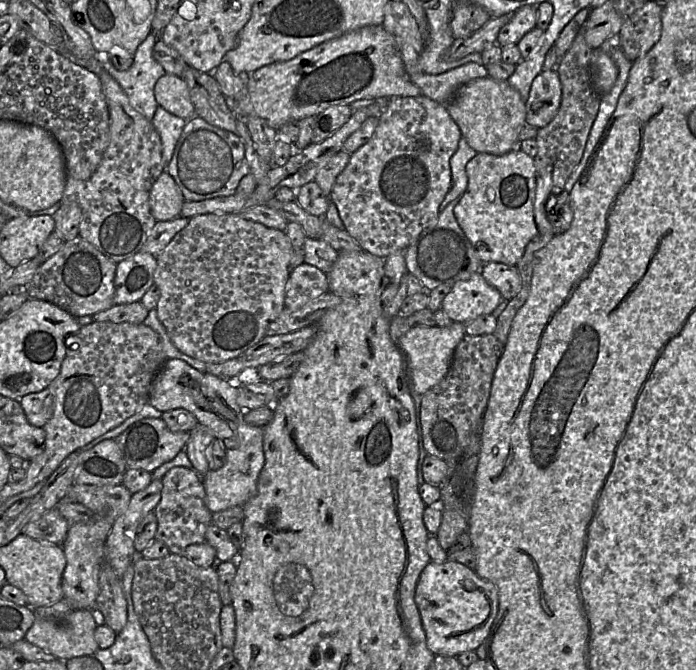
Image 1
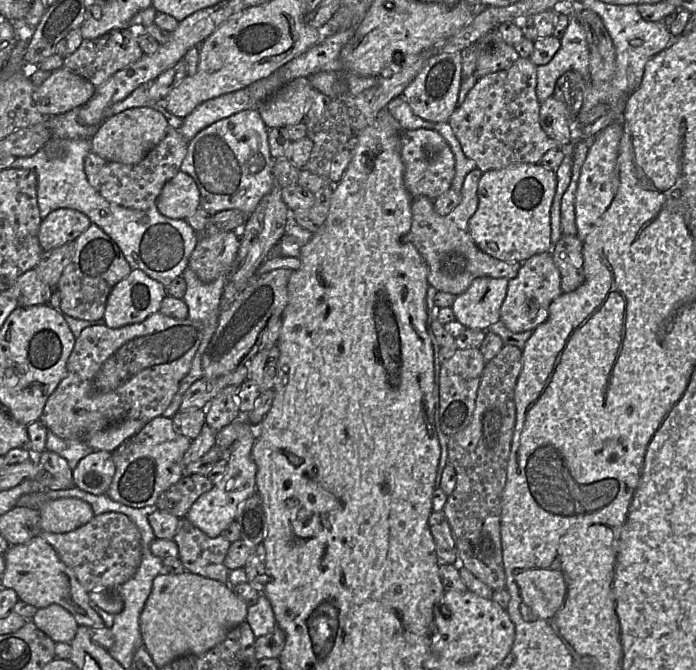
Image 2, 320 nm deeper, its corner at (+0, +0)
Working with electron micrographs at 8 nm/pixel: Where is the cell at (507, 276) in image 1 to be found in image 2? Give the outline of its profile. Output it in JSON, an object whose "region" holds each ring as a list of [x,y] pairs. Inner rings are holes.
{"region":[[[551,253],[532,256],[521,264],[517,276],[508,281],[506,297],[500,309],[500,320],[512,332],[534,331],[549,316],[549,306],[562,294],[561,277]]]}

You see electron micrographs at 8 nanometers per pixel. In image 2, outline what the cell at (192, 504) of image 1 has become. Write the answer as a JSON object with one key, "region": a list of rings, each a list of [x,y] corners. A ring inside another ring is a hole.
{"region":[[[184,517],[179,518],[173,541],[178,547],[178,559],[186,571],[228,582],[230,570],[224,565],[224,559],[230,542],[222,535],[211,538]]]}

